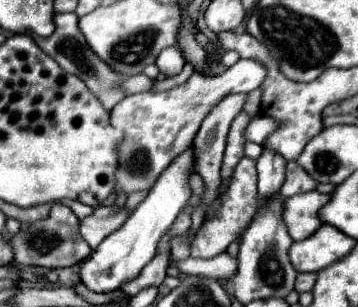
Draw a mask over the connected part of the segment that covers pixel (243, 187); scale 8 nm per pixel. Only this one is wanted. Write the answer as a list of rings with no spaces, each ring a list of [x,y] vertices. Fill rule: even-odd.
[[[242,158],[238,166],[234,168],[228,190],[222,194],[222,208],[210,220],[206,220],[196,232],[192,246],[190,246],[192,258],[212,258],[212,256],[226,252],[226,248],[238,238],[240,230],[244,230],[252,222],[258,210],[256,202],[258,202],[256,200],[256,162],[250,158]]]

